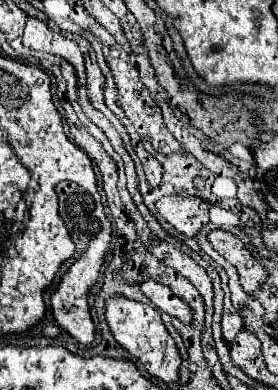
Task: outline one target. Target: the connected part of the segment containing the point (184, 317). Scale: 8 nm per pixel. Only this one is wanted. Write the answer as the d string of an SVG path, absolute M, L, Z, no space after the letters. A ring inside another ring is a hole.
M149 280L149 282L143 282L143 284L141 284L141 290L145 292L145 296L147 296L159 310L163 310L163 312L167 312L167 314L179 318L179 320L185 322L185 324L191 322L191 308L189 308L185 302L181 302L167 286L161 286L159 282L151 282L151 280Z

